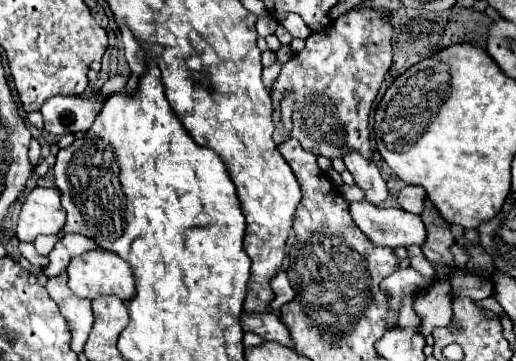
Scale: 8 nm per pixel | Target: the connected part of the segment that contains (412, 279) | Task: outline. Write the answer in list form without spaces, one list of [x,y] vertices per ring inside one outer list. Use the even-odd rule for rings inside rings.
[[[403,268],[403,270],[397,270],[393,272],[391,276],[387,276],[383,280],[383,288],[387,290],[387,294],[391,294],[391,308],[393,312],[397,314],[399,308],[401,308],[401,300],[403,300],[403,294],[407,292],[413,292],[413,286],[429,286],[431,282],[425,280],[417,270],[413,268]]]

